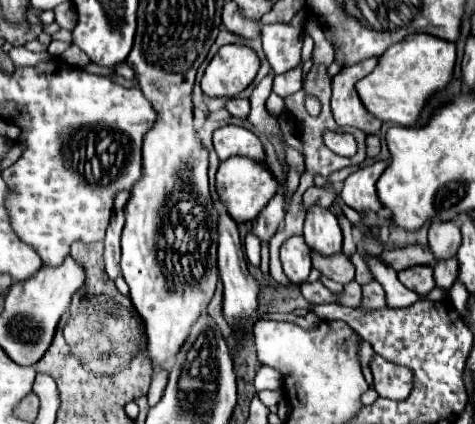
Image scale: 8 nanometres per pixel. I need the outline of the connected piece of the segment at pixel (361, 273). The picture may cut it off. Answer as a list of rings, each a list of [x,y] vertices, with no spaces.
[[[355,252],[350,259],[355,267],[355,281],[357,281],[357,283],[364,286],[375,280],[368,268],[367,263],[359,254],[357,254],[357,252]]]

